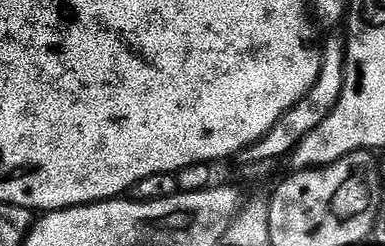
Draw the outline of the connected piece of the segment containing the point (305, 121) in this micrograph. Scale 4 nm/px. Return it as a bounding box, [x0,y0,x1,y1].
[242,33,347,163]

